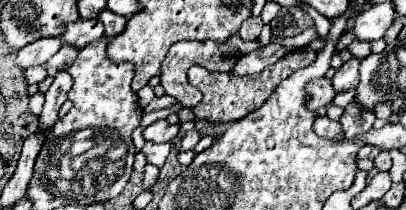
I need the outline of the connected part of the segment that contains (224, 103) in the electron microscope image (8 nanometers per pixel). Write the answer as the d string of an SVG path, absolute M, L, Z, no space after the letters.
M296 49L292 53L288 53L286 57L282 57L278 63L266 67L262 73L256 75L244 75L244 77L234 77L230 73L212 73L200 65L194 65L188 69L188 81L198 87L202 91L202 101L192 109L194 115L198 119L206 119L212 123L224 123L224 121L238 121L244 115L260 109L264 105L264 101L274 93L276 85L290 77L294 71L308 67L310 63L314 63L316 59L316 51L312 49Z

